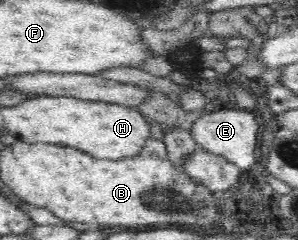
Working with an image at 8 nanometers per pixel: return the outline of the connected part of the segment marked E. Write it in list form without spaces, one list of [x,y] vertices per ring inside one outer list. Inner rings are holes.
[[[217,107],[209,113],[202,114],[198,121],[194,122],[191,135],[209,153],[226,159],[242,171],[250,171],[254,165],[258,165],[254,153],[256,153],[256,145],[258,145],[260,126],[252,111],[237,108],[227,110]]]

